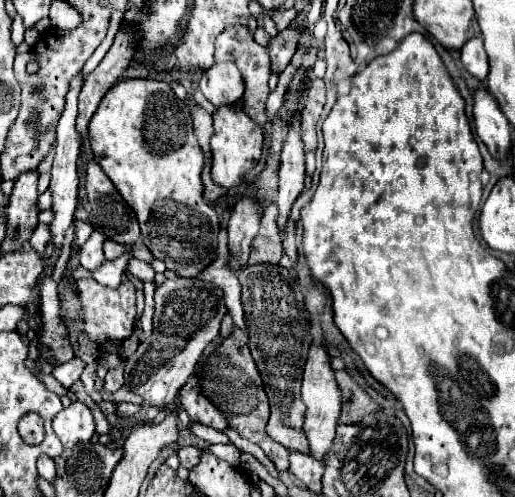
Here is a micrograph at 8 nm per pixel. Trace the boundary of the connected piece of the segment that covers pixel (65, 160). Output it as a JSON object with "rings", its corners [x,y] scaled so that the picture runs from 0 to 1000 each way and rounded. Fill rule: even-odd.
{"rings":[[[150,145],[150,153],[142,153],[142,161],[134,165],[134,185],[126,189],[126,221],[111,249],[111,310],[107,310],[107,326],[99,342],[99,382],[103,382],[103,423],[107,423],[107,439],[99,447],[103,495],[122,491],[126,463],[142,451],[142,427],[150,414],[150,382],[153,382],[150,318],[153,318],[153,298],[157,298],[157,274],[146,262],[146,241],[150,241],[150,205],[153,205],[150,193],[157,185],[157,173],[161,173],[161,149]]]}

